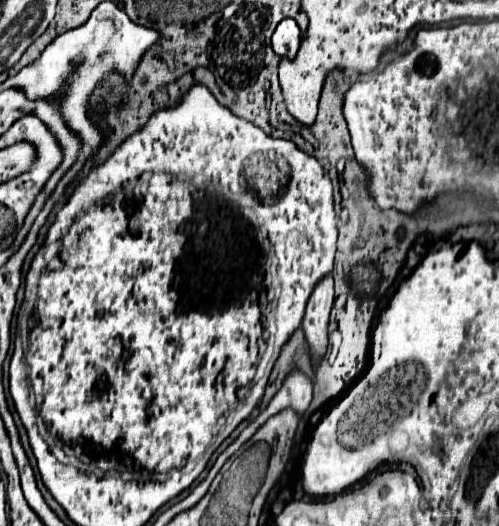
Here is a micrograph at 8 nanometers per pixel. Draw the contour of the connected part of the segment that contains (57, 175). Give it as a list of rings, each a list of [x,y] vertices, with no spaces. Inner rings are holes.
[[[62,115],[60,116],[50,116],[50,122],[48,122],[52,128],[54,128],[54,132],[52,132],[52,136],[54,136],[54,140],[58,142],[58,146],[62,148],[62,162],[60,162],[60,166],[54,170],[54,174],[48,178],[48,182],[44,184],[44,188],[40,190],[40,204],[42,202],[46,202],[46,198],[50,196],[50,192],[54,190],[54,186],[56,186],[56,182],[62,178],[62,174],[72,166],[72,162],[76,160],[76,154],[78,154],[78,150],[80,150],[80,142],[78,142],[78,136],[76,134],[72,134],[66,126],[64,126],[64,122],[62,122]]]

